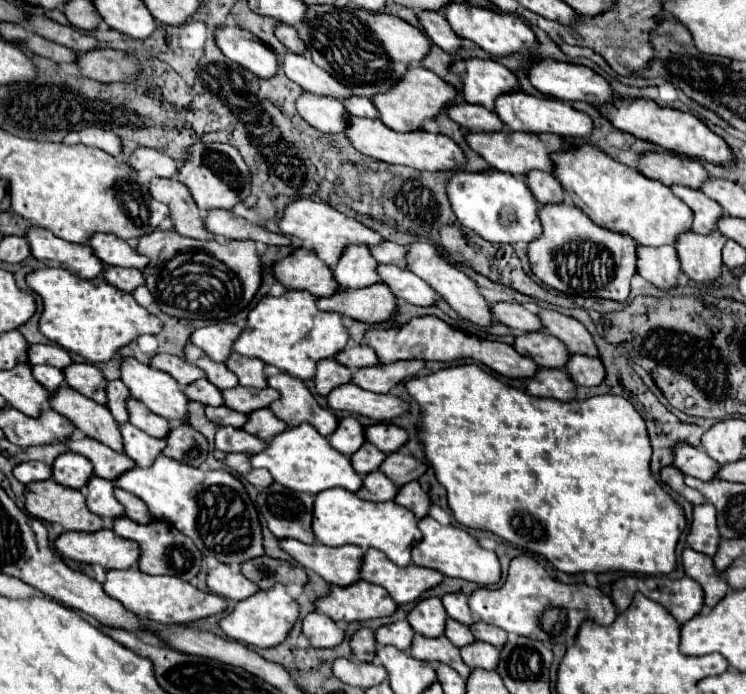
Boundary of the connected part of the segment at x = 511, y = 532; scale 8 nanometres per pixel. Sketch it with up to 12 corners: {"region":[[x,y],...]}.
{"region":[[412,378],[462,526],[566,574],[676,568],[626,398]]}

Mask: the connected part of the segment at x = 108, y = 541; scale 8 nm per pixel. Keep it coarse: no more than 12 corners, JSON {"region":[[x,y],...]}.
{"region":[[114,530],[64,532],[56,550],[104,570],[138,564],[140,546]]}

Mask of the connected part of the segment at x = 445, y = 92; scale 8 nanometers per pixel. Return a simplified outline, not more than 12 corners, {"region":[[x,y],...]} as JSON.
{"region":[[414,66],[372,98],[396,130],[422,128],[456,96],[434,72]]}

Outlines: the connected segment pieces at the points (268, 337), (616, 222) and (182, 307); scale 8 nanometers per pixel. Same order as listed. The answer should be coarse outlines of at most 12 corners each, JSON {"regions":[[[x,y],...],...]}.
{"regions":[[[310,292],[266,296],[234,352],[300,380],[348,346]],[[582,144],[554,176],[598,226],[674,244],[692,214],[662,182]],[[138,240],[158,308],[226,320],[262,284],[254,242]]]}

